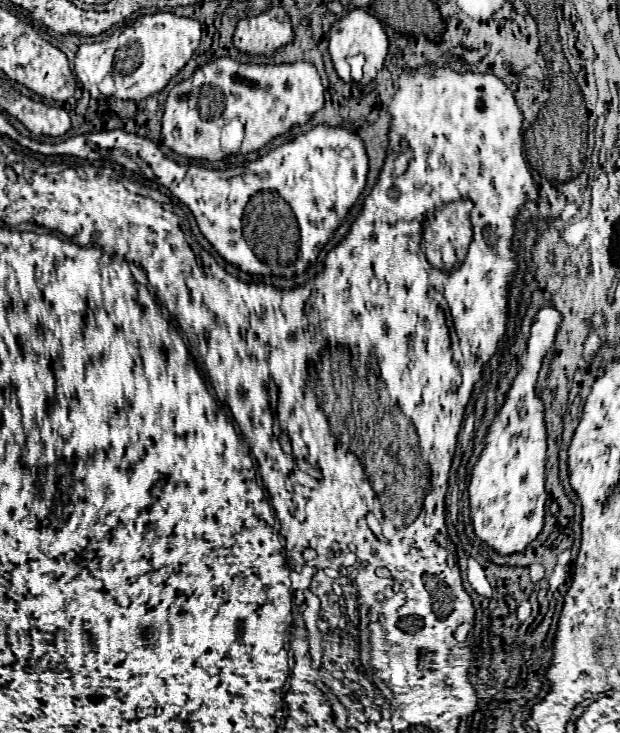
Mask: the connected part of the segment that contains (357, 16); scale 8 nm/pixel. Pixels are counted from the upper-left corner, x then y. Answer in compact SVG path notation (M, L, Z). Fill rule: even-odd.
M354 9L352 13L348 13L346 17L342 17L340 21L334 23L332 31L330 31L330 55L336 67L336 73L346 81L352 83L350 77L350 65L346 61L348 55L352 53L362 53L366 57L366 65L364 65L364 77L362 77L362 85L368 85L376 79L378 71L384 67L384 59L388 55L388 35L382 27L382 23L372 17L370 13L366 13L364 9Z

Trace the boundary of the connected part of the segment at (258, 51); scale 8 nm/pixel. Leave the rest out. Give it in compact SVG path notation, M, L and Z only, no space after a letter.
M270 7L260 17L240 19L234 31L234 45L248 55L270 57L294 41L290 17L282 7Z

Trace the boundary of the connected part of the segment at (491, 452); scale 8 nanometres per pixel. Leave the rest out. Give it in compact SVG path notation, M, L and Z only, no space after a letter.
M546 345L536 347L536 351L528 351L524 365L520 373L514 379L514 385L510 387L506 395L504 407L498 411L494 423L490 425L488 437L486 437L486 447L472 471L472 481L470 481L470 515L474 523L476 535L494 547L502 555L512 555L518 551L524 551L542 531L544 523L544 503L546 503L546 491L544 491L544 481L546 481L546 451L547 432L544 425L544 405L540 397L536 395L536 377L540 371L540 363L544 353L548 351Z

